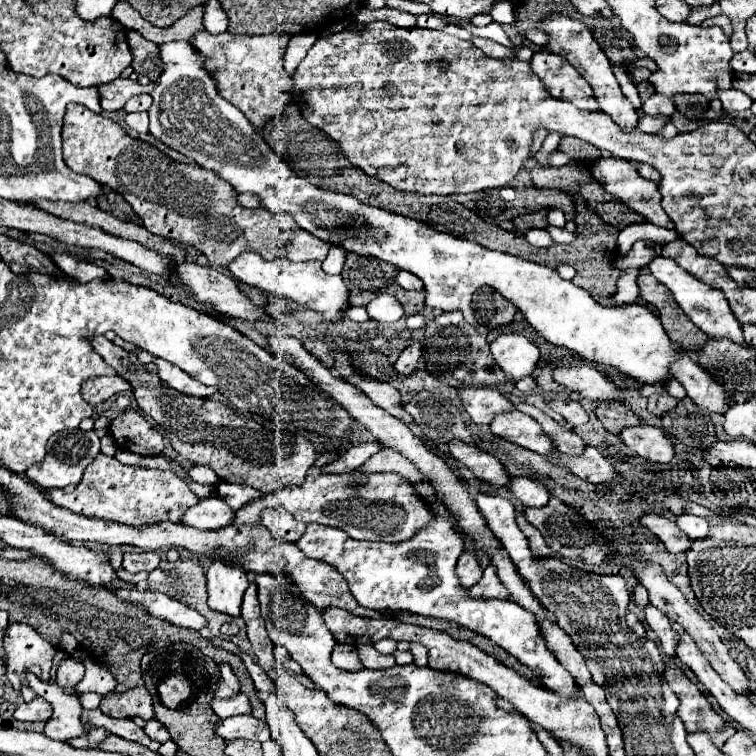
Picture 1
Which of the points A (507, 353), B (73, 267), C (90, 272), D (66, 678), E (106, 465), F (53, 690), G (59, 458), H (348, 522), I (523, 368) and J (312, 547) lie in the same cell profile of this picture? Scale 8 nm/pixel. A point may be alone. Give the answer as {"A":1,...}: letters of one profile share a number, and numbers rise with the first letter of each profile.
{"A":1,"B":2,"C":2,"D":3,"E":4,"F":5,"G":6,"H":7,"I":1,"J":8}

